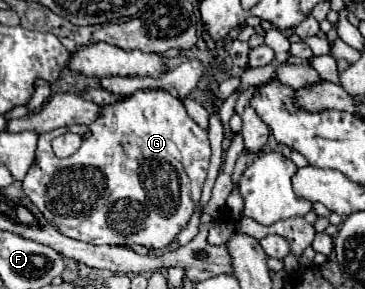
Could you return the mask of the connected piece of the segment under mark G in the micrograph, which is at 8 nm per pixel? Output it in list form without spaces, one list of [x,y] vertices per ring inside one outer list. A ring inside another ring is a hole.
[[[140,89],[140,91],[134,91],[132,95],[128,95],[126,99],[118,101],[118,103],[104,103],[102,105],[102,113],[90,123],[90,125],[70,125],[70,127],[60,127],[60,129],[54,129],[54,131],[48,131],[48,133],[42,133],[38,137],[38,149],[36,149],[36,159],[30,167],[30,171],[26,173],[24,181],[22,181],[22,191],[28,195],[28,199],[40,209],[40,213],[44,215],[44,219],[48,223],[52,223],[62,235],[66,237],[72,237],[72,239],[78,239],[78,241],[86,241],[86,243],[92,243],[92,245],[144,245],[148,249],[166,249],[174,239],[176,235],[188,225],[190,217],[194,215],[194,199],[192,199],[192,187],[202,187],[202,183],[206,181],[206,171],[208,171],[208,161],[210,161],[210,143],[208,143],[208,133],[204,129],[200,129],[186,113],[184,105],[180,99],[172,97],[168,91],[164,89]],[[62,133],[76,133],[82,137],[82,145],[80,149],[66,157],[66,159],[60,159],[54,155],[50,143],[54,137],[62,135]]]

